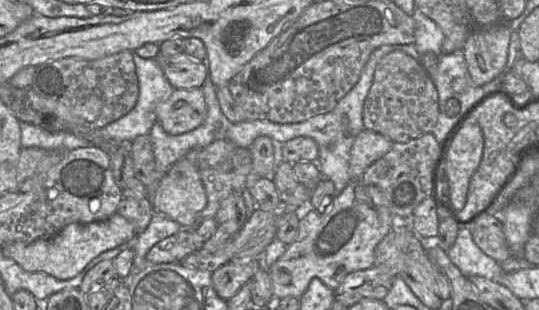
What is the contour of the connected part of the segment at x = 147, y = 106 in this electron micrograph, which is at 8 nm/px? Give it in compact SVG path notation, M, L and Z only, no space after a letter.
M132 52L132 57L139 85L137 104L128 114L100 129L104 136L121 143L128 143L138 136L148 135L157 122L156 107L166 101L174 90L156 58L145 59L137 55L136 52Z

